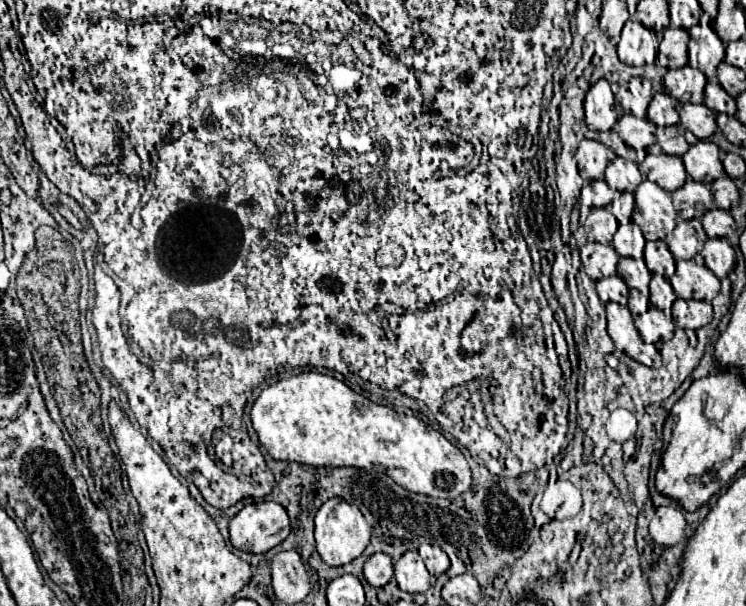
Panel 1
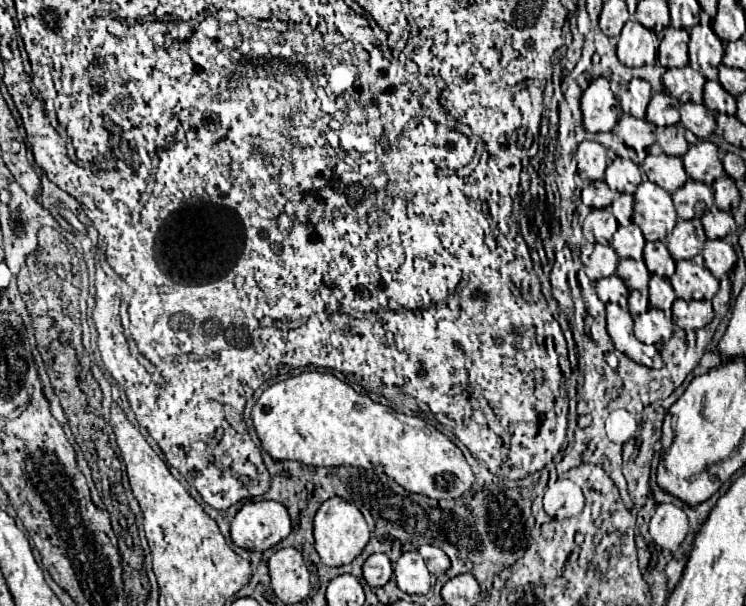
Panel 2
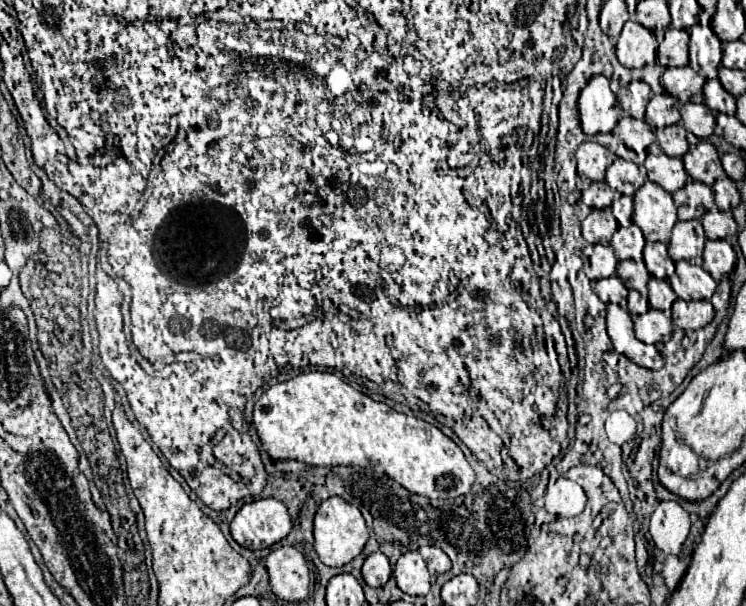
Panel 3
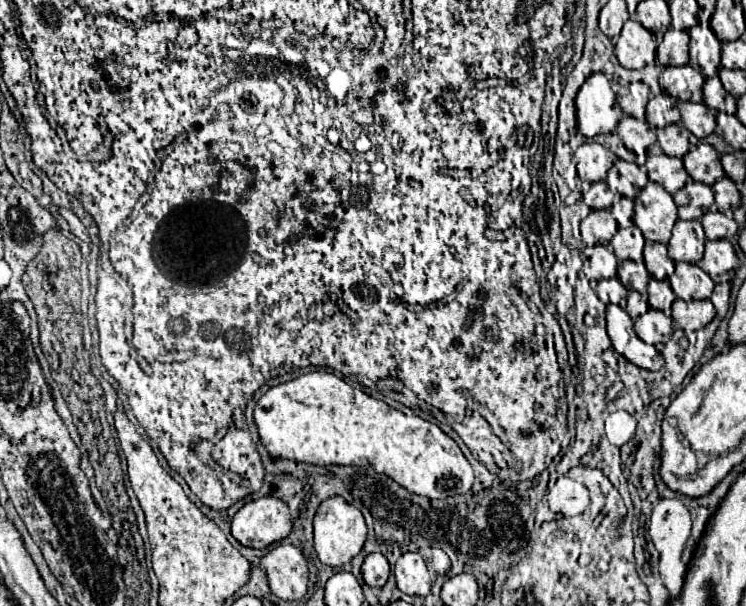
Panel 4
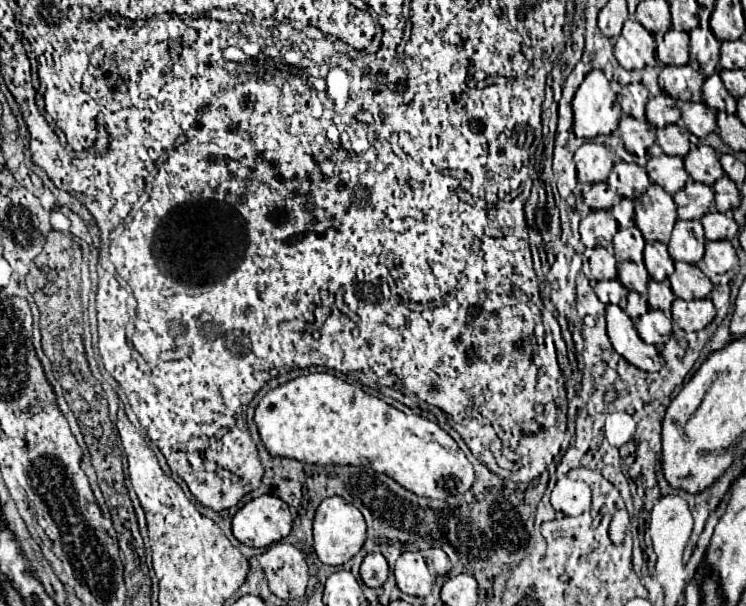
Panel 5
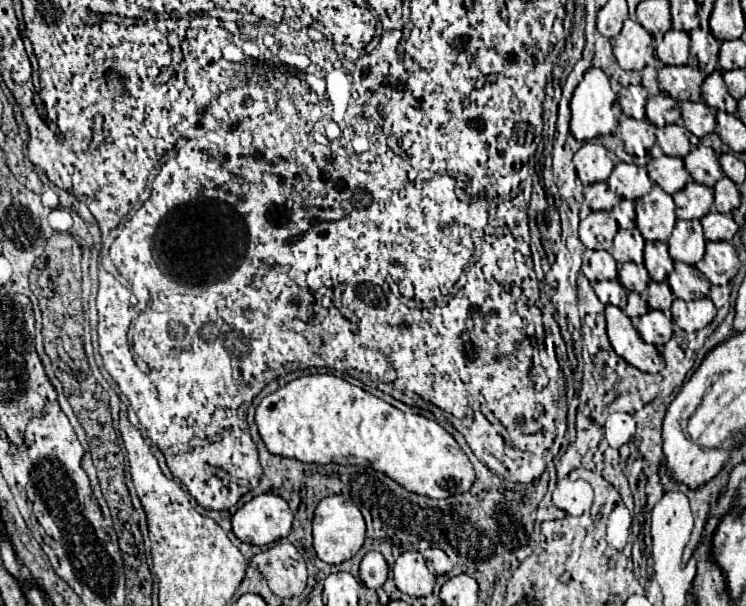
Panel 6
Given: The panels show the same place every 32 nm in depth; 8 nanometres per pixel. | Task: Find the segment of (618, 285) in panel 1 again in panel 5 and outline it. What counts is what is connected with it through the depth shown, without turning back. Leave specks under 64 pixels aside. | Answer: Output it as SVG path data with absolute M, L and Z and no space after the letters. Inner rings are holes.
M614 278L614 280L604 280L604 282L598 282L594 286L594 292L596 296L600 298L600 302L604 304L616 304L620 308L626 306L626 296L628 296L628 290Z

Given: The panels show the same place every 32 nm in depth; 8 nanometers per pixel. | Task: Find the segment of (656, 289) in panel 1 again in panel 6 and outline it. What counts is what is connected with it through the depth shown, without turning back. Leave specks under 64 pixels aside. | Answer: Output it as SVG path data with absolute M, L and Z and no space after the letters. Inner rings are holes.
M650 282L650 294L648 294L648 306L654 310L670 312L670 304L674 300L674 294L668 286L668 282Z

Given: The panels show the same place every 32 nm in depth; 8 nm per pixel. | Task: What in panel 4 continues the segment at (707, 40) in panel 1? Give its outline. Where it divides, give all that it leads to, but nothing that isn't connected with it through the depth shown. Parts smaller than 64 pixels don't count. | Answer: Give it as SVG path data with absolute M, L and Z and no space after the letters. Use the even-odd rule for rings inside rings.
M698 24L688 34L690 34L692 48L696 48L700 72L706 78L716 76L720 68L720 40L714 36L708 24Z

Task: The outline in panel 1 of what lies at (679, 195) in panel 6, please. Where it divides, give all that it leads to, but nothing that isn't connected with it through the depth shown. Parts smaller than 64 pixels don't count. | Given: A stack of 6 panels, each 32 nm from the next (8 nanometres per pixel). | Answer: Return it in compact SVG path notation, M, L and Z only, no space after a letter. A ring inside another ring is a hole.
M688 178L682 188L672 192L672 200L678 216L684 220L702 218L704 212L714 208L714 196L710 188L702 182L692 182L692 178Z

